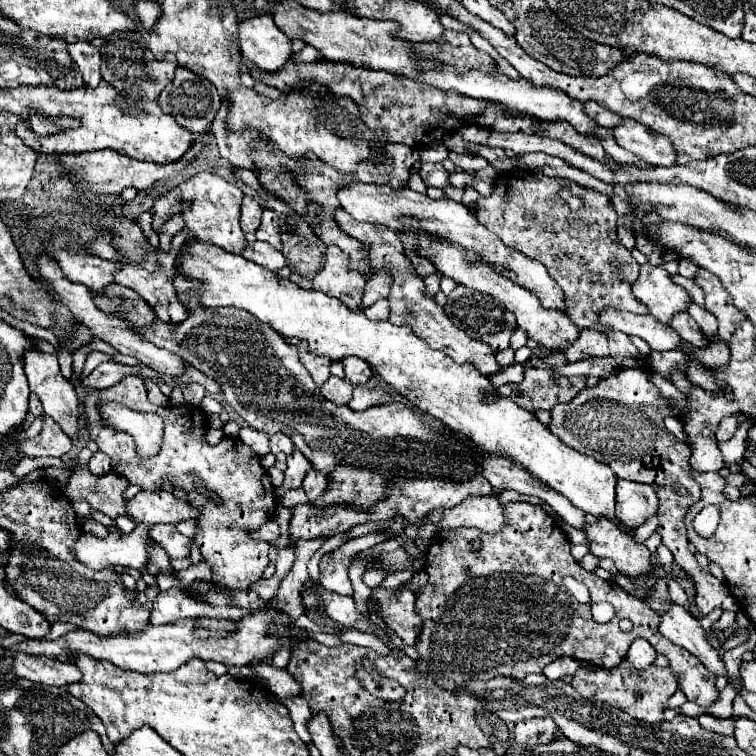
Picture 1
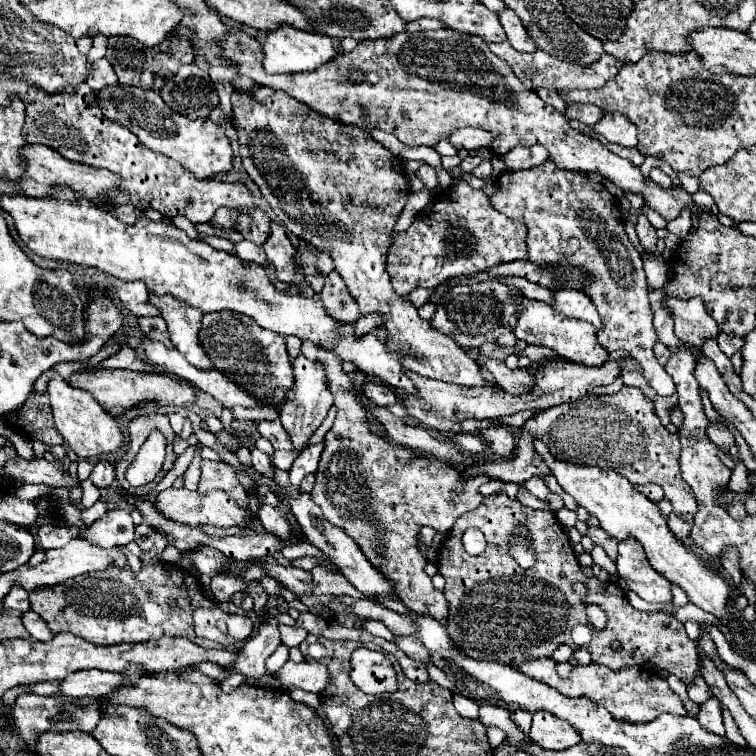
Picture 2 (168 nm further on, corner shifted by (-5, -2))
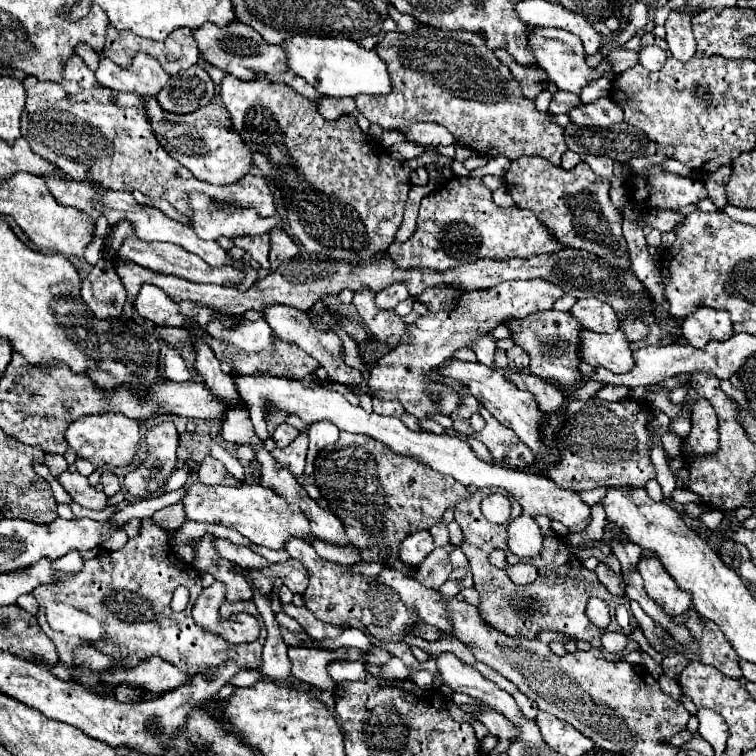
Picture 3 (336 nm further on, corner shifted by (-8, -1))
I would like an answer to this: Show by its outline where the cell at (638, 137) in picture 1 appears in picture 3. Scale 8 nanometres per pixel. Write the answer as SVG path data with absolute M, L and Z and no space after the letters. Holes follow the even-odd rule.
M598 98L596 102L582 104L580 108L572 110L568 114L574 124L580 126L600 126L600 128L610 128L614 124L624 122L622 108L616 106L610 98Z

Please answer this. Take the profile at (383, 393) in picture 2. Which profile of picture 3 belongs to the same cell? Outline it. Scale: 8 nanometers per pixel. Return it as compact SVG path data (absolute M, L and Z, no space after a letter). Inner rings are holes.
M372 396L372 404L374 404L374 412L376 414L382 414L382 416L402 416L404 412L404 406L400 406L400 402L390 402L390 400L384 400L384 398L376 398Z

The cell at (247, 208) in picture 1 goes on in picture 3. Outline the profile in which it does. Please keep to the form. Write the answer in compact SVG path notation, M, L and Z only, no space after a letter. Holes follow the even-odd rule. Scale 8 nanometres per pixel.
M258 234L258 236L244 236L244 238L234 238L232 240L236 246L244 248L252 260L260 264L260 268L270 268L268 264L268 250L270 250L270 234Z

